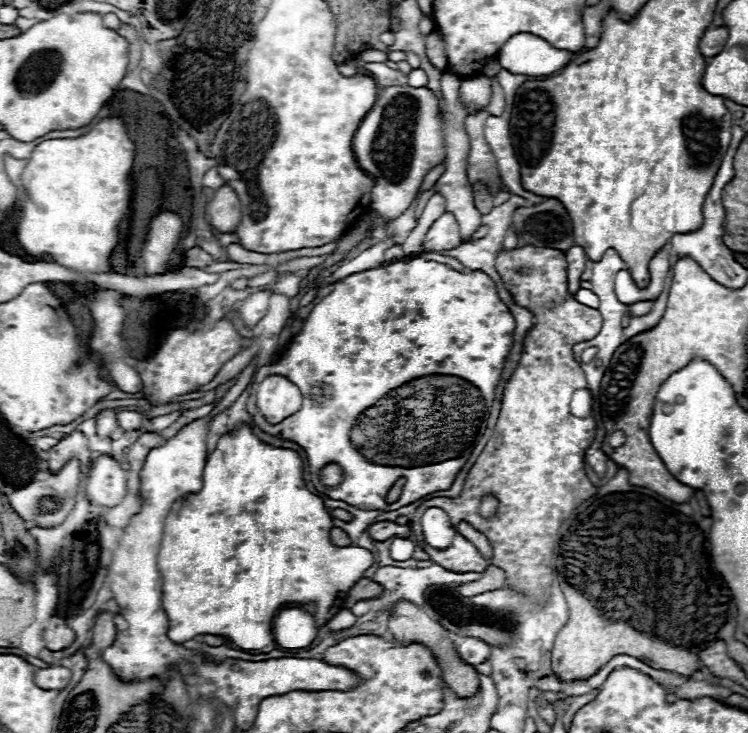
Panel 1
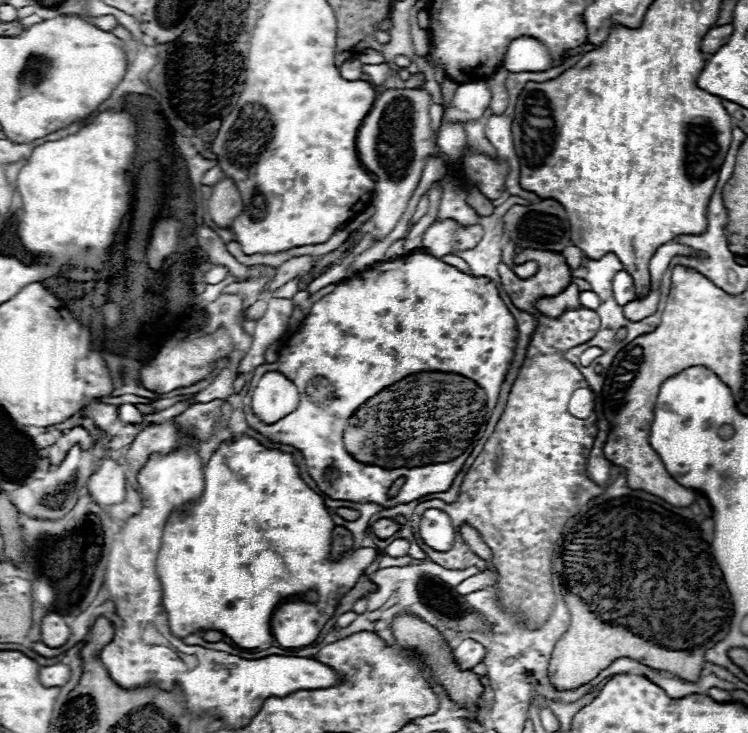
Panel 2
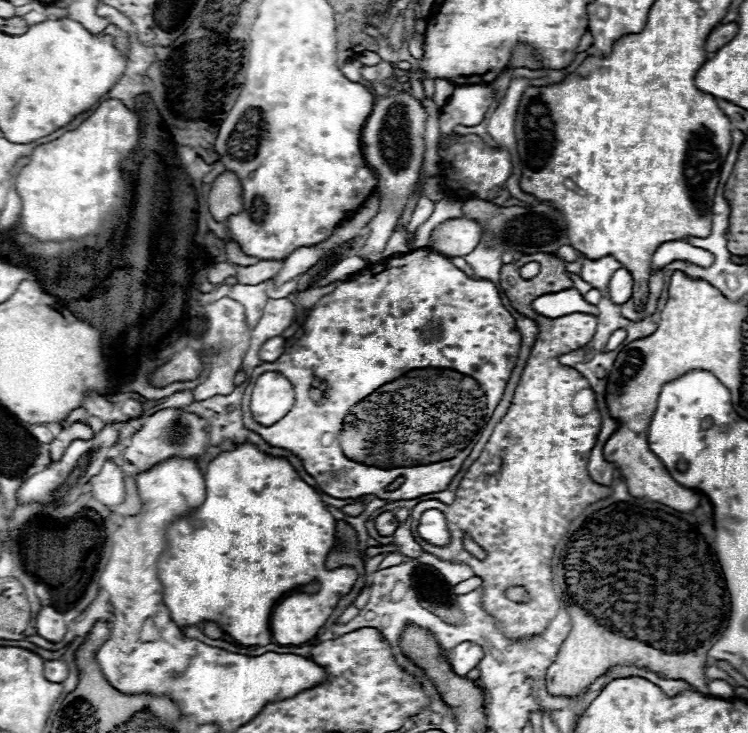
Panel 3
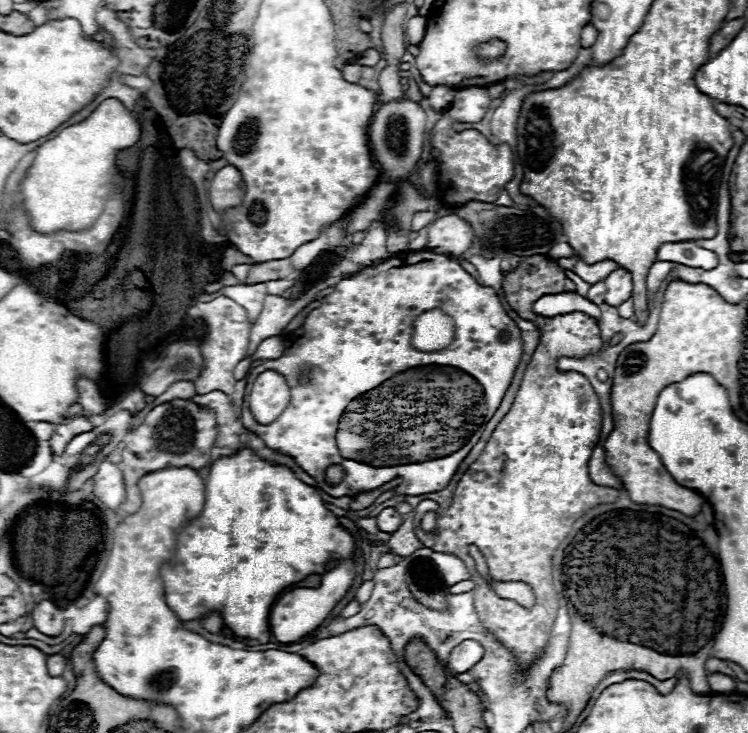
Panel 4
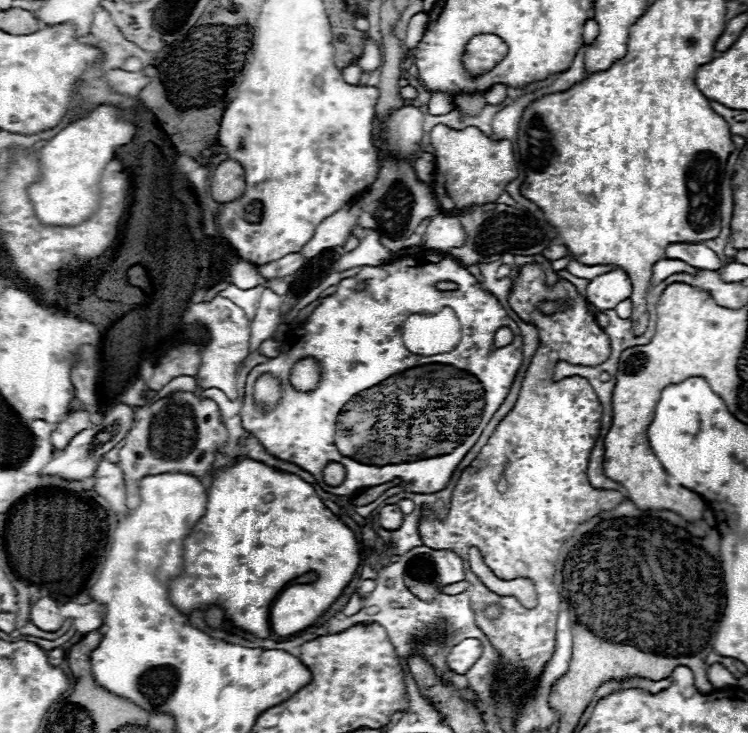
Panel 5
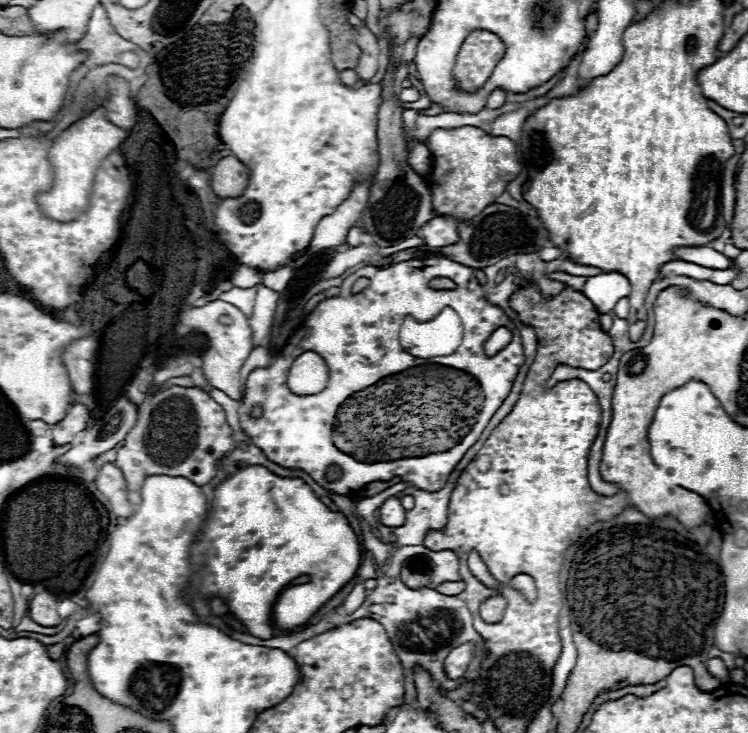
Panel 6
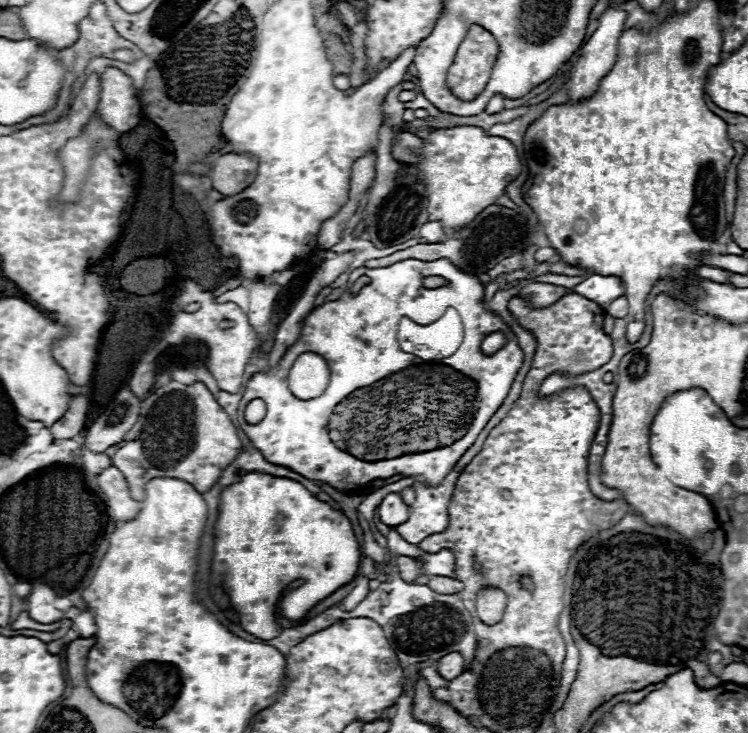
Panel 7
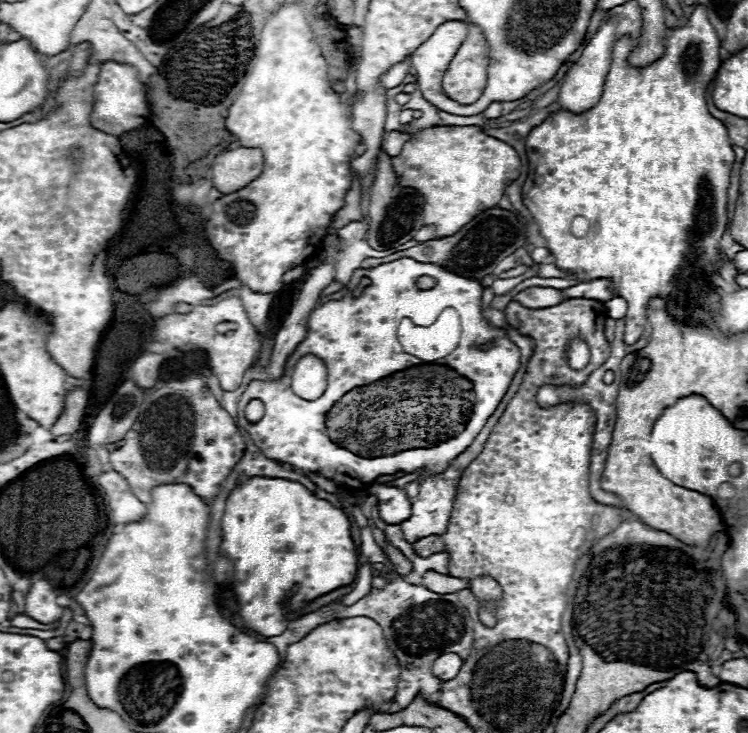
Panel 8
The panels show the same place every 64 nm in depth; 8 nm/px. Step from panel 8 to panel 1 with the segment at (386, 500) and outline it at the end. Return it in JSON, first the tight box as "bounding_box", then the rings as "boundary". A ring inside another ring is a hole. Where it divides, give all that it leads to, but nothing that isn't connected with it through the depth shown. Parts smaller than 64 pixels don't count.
{"bounding_box":[368,522,408,542],"boundary":[[[376,522],[376,524],[372,524],[370,528],[368,528],[368,532],[370,532],[370,536],[374,538],[374,540],[378,540],[378,542],[382,542],[382,540],[388,540],[388,538],[392,538],[392,536],[406,536],[408,534],[408,526],[400,526],[400,524],[396,524],[396,522]]]}

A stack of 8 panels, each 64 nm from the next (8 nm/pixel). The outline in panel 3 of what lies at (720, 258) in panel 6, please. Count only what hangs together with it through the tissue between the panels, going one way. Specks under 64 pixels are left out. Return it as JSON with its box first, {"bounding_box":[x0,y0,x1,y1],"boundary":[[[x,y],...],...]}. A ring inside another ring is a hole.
{"bounding_box":[654,240,714,268],"boundary":[[[684,240],[664,242],[654,254],[654,268],[662,268],[662,266],[670,264],[672,260],[682,260],[682,262],[690,262],[690,264],[708,268],[714,264],[714,254],[708,250],[696,248]]]}

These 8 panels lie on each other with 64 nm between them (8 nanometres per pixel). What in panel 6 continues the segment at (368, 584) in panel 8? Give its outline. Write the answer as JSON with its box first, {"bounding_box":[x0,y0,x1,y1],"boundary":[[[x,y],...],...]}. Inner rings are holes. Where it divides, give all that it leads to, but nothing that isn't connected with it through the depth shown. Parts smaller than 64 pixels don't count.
{"bounding_box":[342,584,366,614],"boundary":[[[356,584],[354,590],[348,594],[348,598],[346,598],[344,604],[342,604],[344,612],[346,612],[346,614],[352,614],[352,612],[364,602],[364,598],[366,598],[366,588],[364,588],[364,584]]]}

